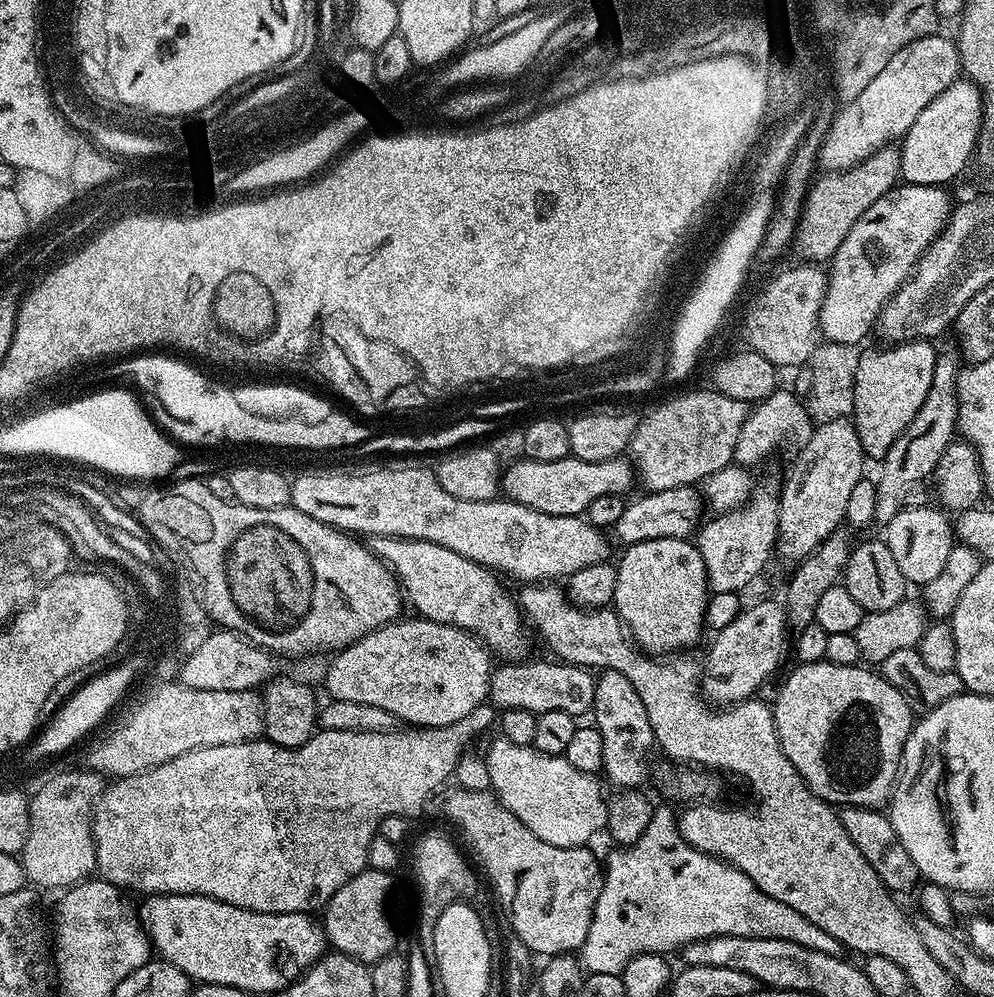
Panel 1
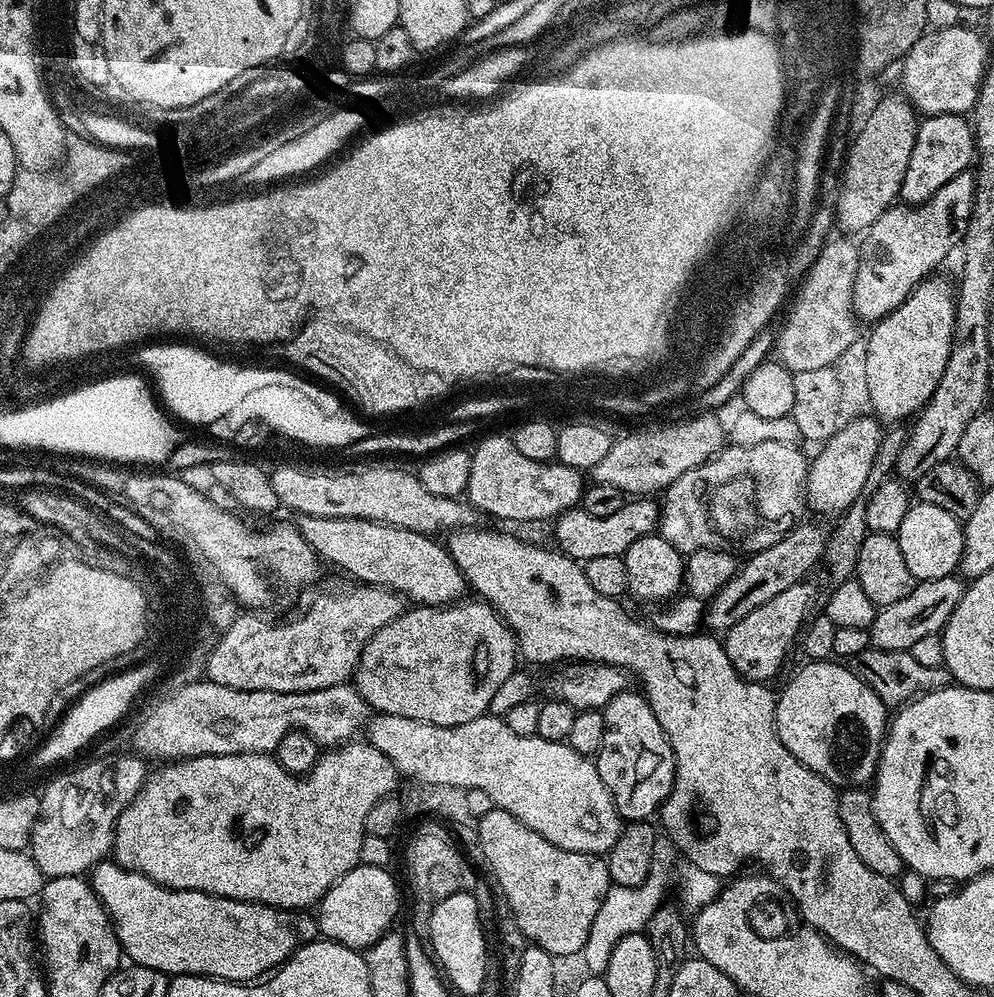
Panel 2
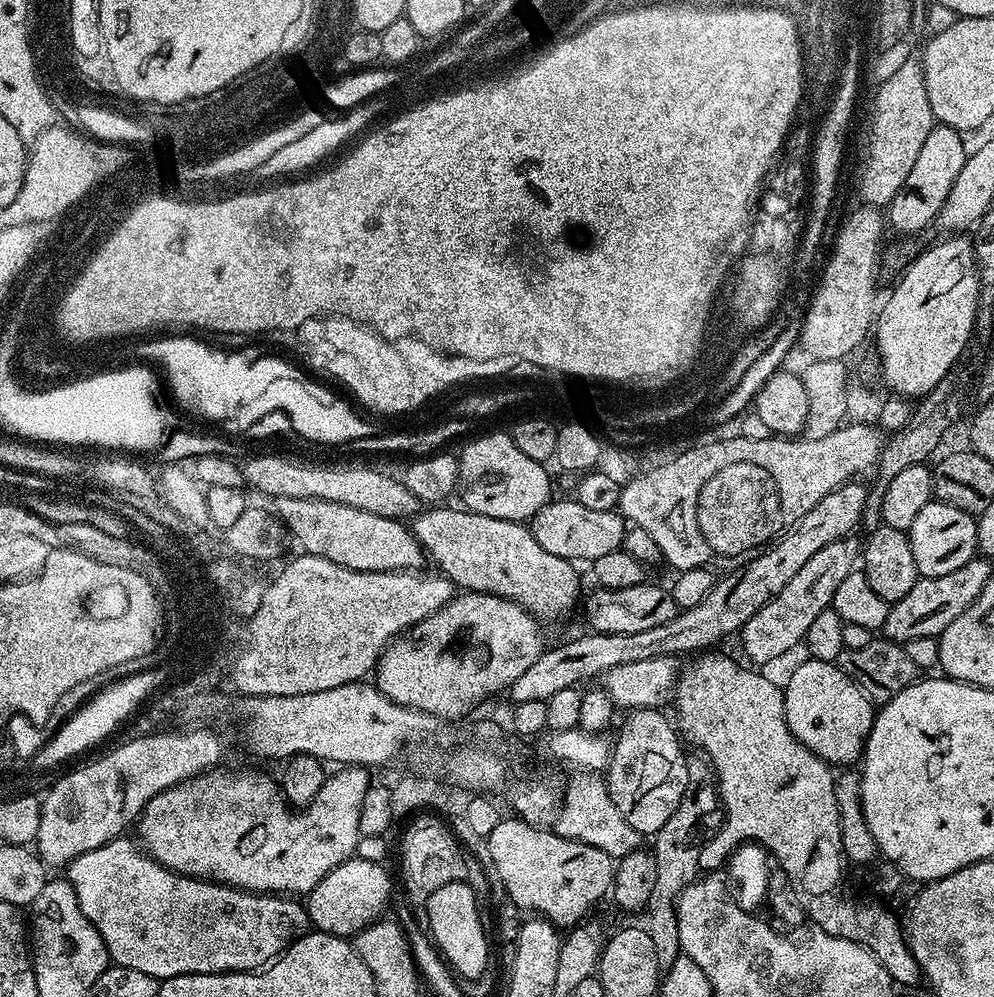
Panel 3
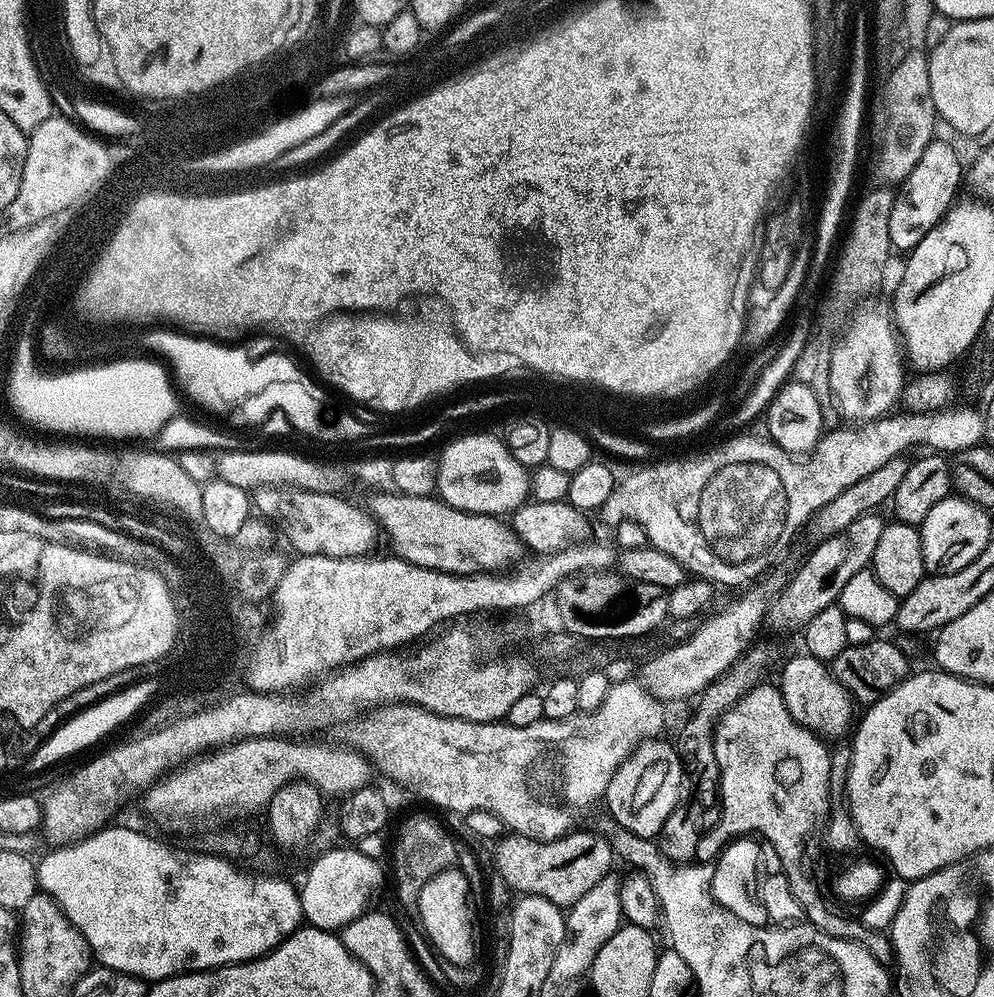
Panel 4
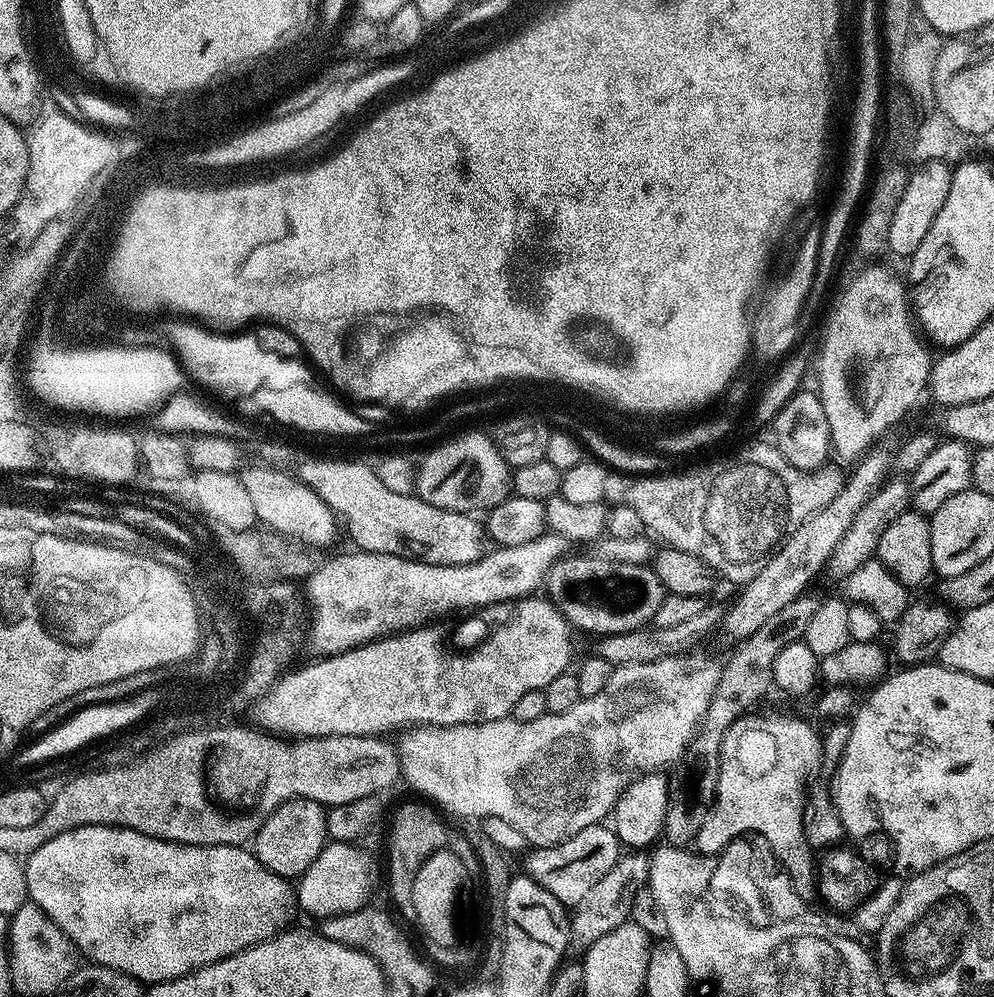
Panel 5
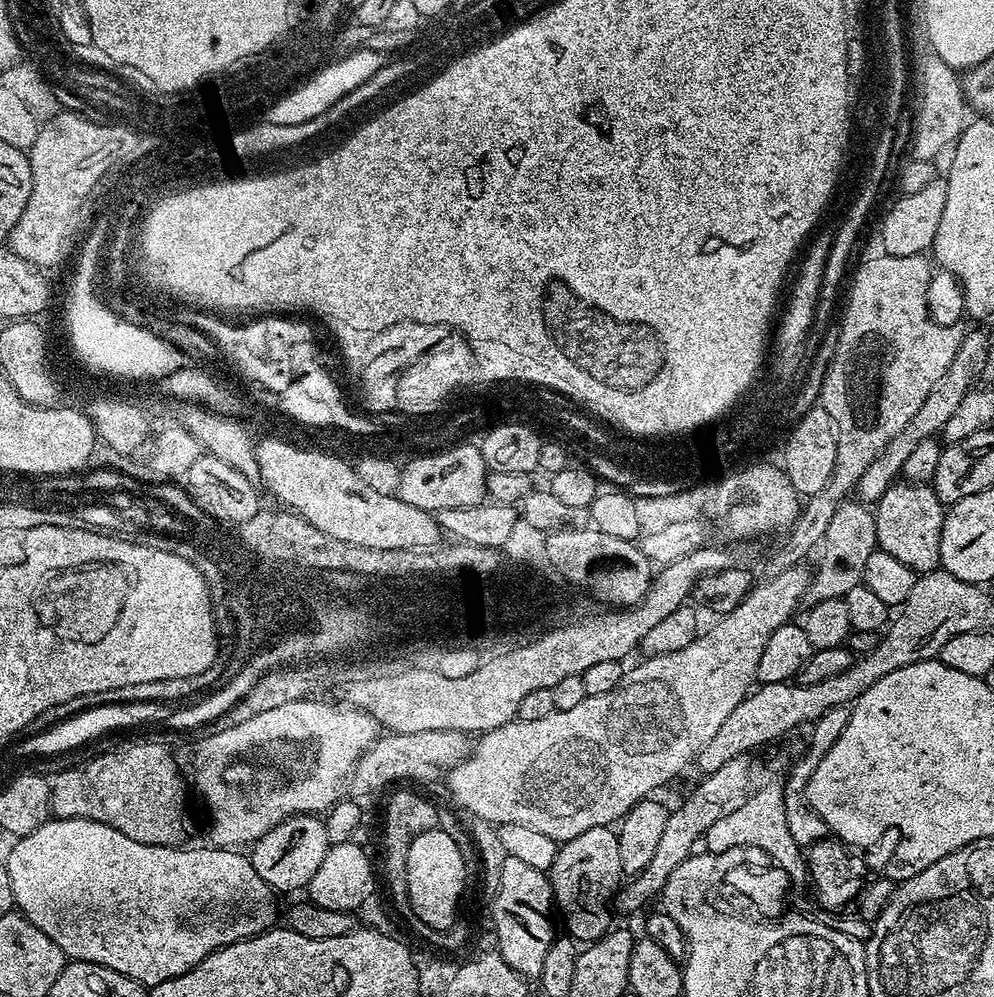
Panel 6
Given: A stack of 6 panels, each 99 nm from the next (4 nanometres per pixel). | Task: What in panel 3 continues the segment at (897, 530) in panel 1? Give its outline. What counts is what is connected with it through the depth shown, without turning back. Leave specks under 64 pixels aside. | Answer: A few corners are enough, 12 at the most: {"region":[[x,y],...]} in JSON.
{"region":[[933,502],[908,527],[920,576],[977,555],[977,517]]}

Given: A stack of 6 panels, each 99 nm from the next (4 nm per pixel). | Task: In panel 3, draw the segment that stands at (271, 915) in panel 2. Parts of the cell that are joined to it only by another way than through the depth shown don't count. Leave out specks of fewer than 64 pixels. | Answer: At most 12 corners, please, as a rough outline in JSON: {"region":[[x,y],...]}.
{"region":[[131,839],[66,868],[113,965],[255,972],[299,899],[181,876]]}

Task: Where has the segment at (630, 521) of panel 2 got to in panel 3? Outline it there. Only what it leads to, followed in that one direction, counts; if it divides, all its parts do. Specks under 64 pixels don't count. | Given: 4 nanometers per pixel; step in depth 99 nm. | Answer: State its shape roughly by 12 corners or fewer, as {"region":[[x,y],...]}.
{"region":[[556,498],[532,517],[538,546],[591,562],[623,545],[616,510]]}

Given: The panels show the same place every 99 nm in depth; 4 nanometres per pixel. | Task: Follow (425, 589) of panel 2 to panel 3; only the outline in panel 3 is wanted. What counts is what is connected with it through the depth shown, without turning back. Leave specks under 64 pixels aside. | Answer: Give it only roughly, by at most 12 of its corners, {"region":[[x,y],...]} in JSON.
{"region":[[275,498],[309,556],[359,572],[423,569],[409,525],[329,500]]}

